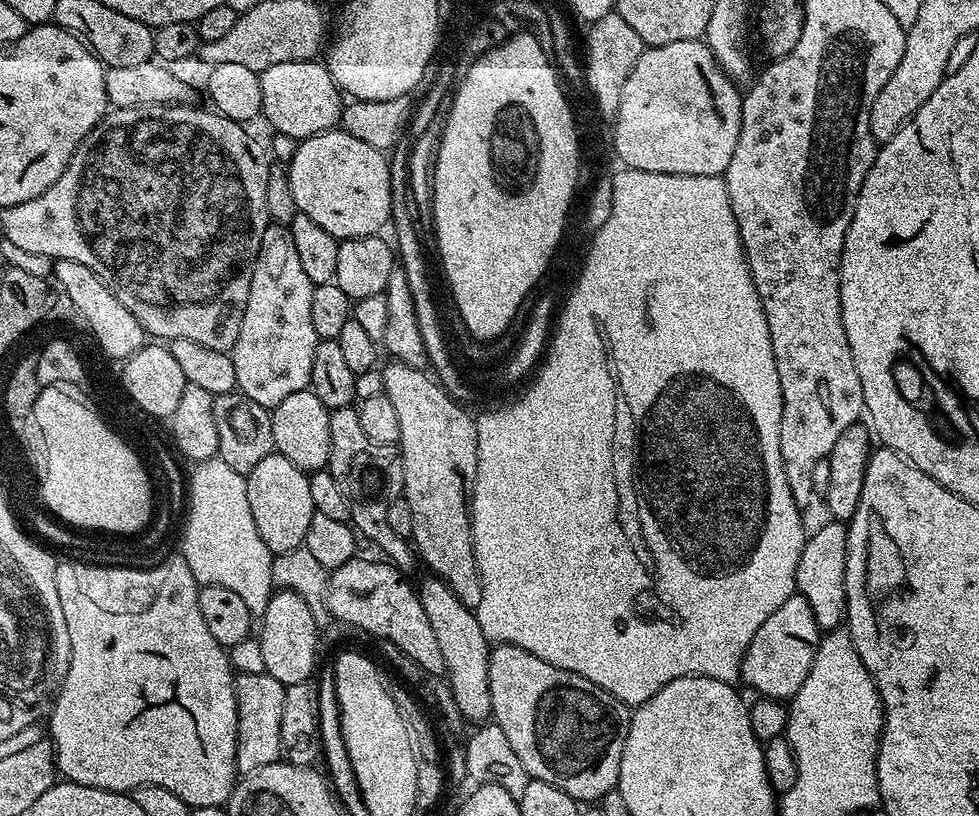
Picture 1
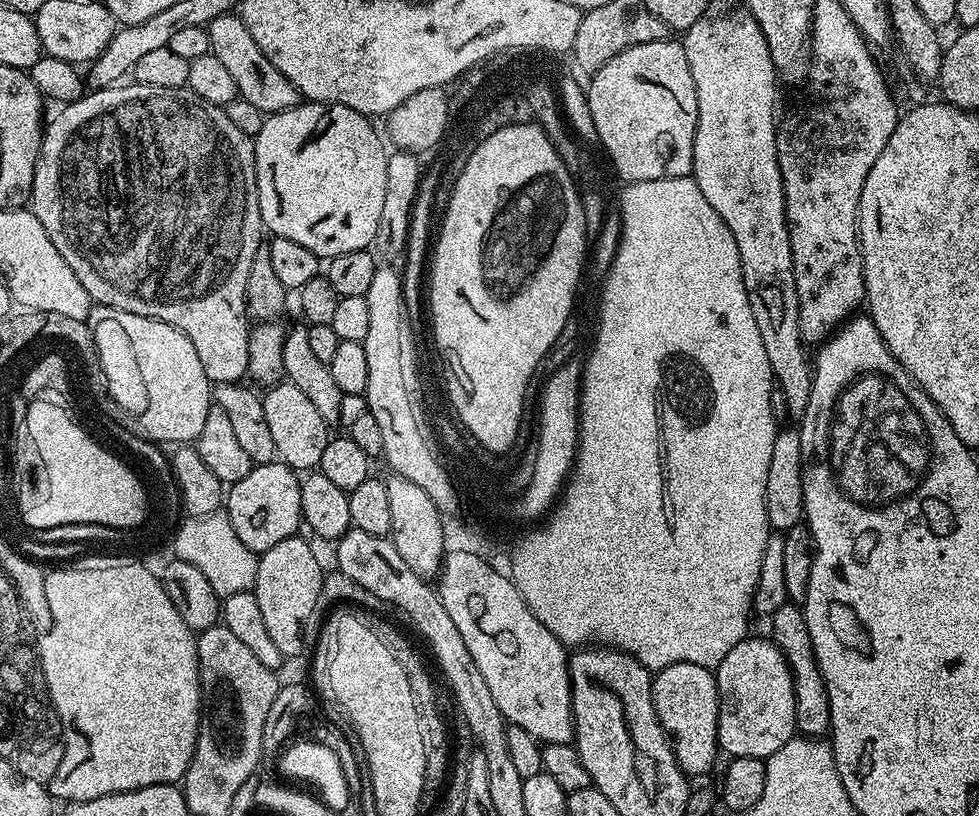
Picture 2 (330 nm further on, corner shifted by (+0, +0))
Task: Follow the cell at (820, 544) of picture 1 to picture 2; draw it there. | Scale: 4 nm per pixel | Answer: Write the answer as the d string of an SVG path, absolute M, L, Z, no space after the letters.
M789 602L783 604L770 618L772 633L770 639L792 672L794 682L794 714L796 715L796 731L799 735L820 738L831 729L830 698L826 694L826 686L822 674L818 670L818 662L814 658L814 650L810 642L810 632L806 630L806 618L797 605Z

